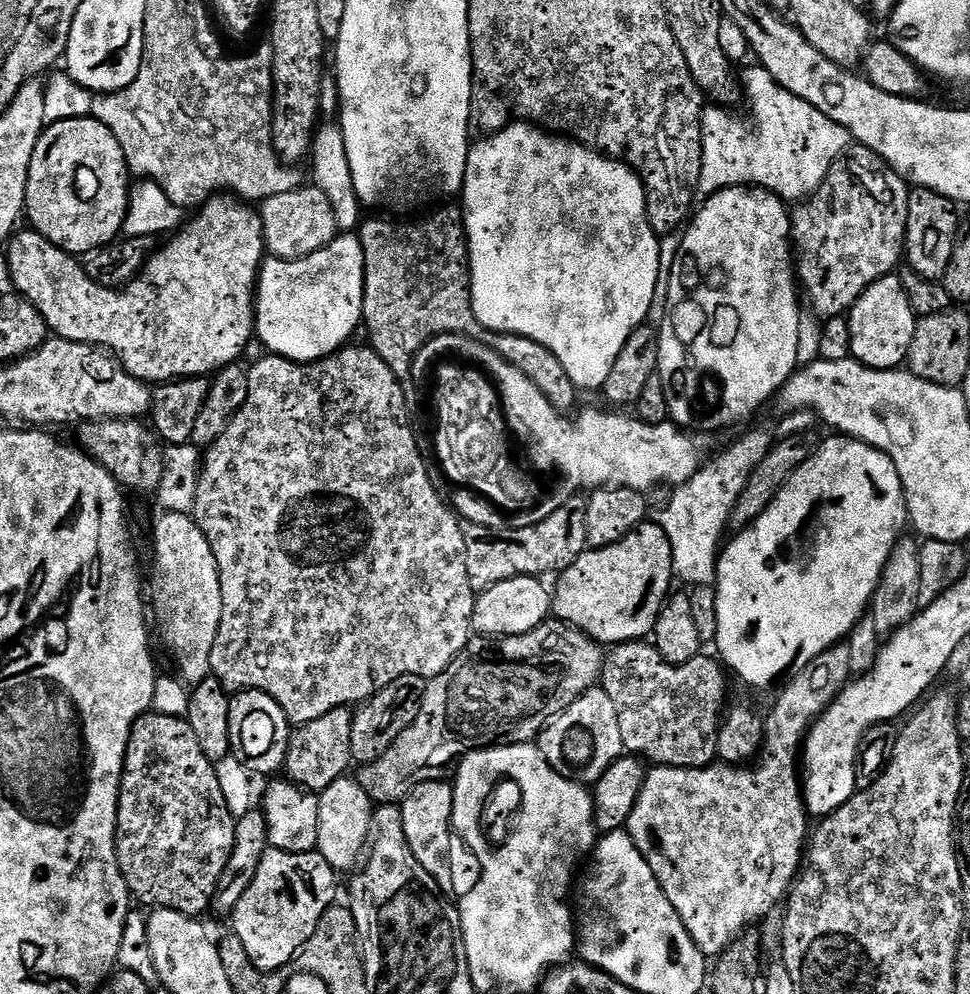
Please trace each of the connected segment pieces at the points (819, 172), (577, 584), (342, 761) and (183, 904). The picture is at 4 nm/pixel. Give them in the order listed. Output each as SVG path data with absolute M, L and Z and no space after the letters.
M762 67L754 68L753 72L744 76L748 83L748 96L752 99L752 124L747 124L740 116L731 116L724 108L708 106L700 114L702 166L699 168L697 193L707 198L724 188L755 186L757 189L772 192L785 202L803 201L818 191L828 177L828 169L849 151L849 132L820 113L809 102L773 83L770 74Z
M645 522L624 536L617 544L605 548L586 550L559 573L560 581L554 588L552 612L555 619L581 631L604 646L640 642L651 637L656 630L656 620L669 595L668 587L674 584L672 551L663 530L654 522Z
M335 708L330 714L322 714L322 718L314 718L314 722L299 725L288 737L287 779L308 792L321 794L336 779L343 777L347 768L354 764L350 746L353 719L348 708Z
M153 710L136 719L136 724L130 734L128 753L124 759L124 777L120 783L120 809L116 819L116 853L118 854L120 869L128 883L129 893L135 899L137 896L142 903L150 904L149 906L153 909L169 908L186 916L203 917L203 912L207 908L213 907L216 890L220 887L220 880L224 876L228 860L232 857L232 851L236 845L236 821L237 817L233 816L232 811L229 810L226 798L222 794L222 786L218 782L218 774L216 773L216 764L208 760L206 754L202 754L202 746L198 746L198 738L187 719L170 717Z

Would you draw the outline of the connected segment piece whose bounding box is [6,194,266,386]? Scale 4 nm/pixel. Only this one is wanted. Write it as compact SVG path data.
M217 194L211 200L205 200L200 212L196 217L189 219L171 237L168 245L157 247L155 252L148 257L147 263L140 269L139 275L129 281L123 287L106 288L92 279L85 272L85 265L71 252L63 252L58 246L54 246L44 235L33 229L17 231L6 246L6 257L10 272L10 281L13 289L23 296L29 303L34 305L36 313L48 324L49 333L53 337L70 342L82 342L83 344L94 344L117 357L124 369L134 378L143 380L149 385L156 386L161 382L171 382L181 378L204 378L209 374L216 374L228 365L235 365L243 354L244 347L254 340L254 293L257 286L257 276L260 274L261 264L266 259L264 246L264 227L260 221L259 211L251 203L237 198L232 194Z

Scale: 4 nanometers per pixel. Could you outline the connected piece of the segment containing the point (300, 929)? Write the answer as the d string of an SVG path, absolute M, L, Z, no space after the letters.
M277 848L265 852L250 886L242 894L238 906L230 913L231 931L241 939L252 967L260 973L276 973L287 969L288 963L297 959L300 949L321 927L324 911L336 896L338 872L318 851L283 852Z

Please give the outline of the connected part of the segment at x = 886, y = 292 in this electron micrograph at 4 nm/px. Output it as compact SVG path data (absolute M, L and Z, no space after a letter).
M889 274L873 282L852 305L847 320L851 359L878 370L899 369L905 363L918 317L912 311L899 275Z

